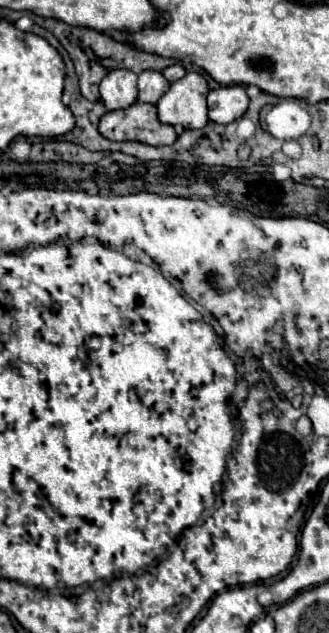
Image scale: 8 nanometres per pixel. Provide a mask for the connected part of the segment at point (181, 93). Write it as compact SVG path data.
M188 72L184 78L170 84L170 90L158 100L158 120L186 130L204 128L208 122L206 94L206 80L198 72Z

